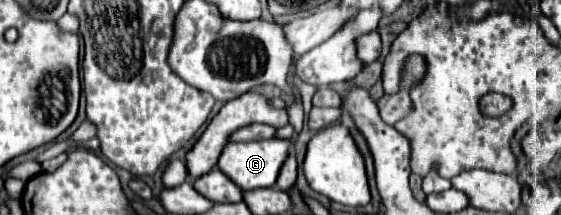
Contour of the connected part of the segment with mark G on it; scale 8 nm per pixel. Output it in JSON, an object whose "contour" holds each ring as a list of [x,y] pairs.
{"contour":[[[266,139],[266,141],[248,141],[248,143],[230,143],[222,149],[218,159],[218,169],[234,181],[242,191],[258,189],[258,187],[272,187],[276,183],[278,171],[288,157],[288,149],[292,147],[290,141],[284,139]]]}

